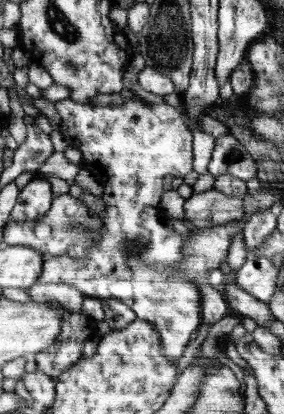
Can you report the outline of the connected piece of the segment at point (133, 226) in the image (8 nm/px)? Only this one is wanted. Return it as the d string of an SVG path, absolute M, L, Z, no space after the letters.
M65 99L55 103L55 109L57 110L57 115L61 117L61 127L60 133L67 143L73 147L78 148L83 151L83 166L85 166L92 175L95 176L97 182L101 184L104 188L103 196L100 198L105 203L105 210L102 212L104 217L104 229L102 229L101 239L98 239L97 246L90 247L89 251L85 251L84 254L79 254L78 258L71 258L68 254L61 256L48 256L44 257L43 269L41 270L40 276L36 279L36 283L61 283L69 284L74 288L77 288L84 296L91 296L95 298L106 298L106 299L118 299L128 305L135 313L136 317L148 321L151 325L155 325L157 331L159 332L159 338L161 338L161 349L160 352L162 355L168 358L169 361L178 361L189 343L189 337L191 333L197 329L197 325L201 323L201 317L199 317L199 309L202 309L201 305L201 296L200 291L197 291L198 287L195 287L194 283L187 281L184 277L178 277L172 269L174 265L182 257L182 245L185 242L182 240L182 237L179 237L177 233L173 233L167 225L161 223L162 217L161 209L159 209L159 201L161 201L161 195L163 195L163 177L167 175L174 175L174 177L185 177L187 173L193 171L193 137L192 132L189 130L189 127L185 125L182 115L175 109L175 107L164 103L143 103L143 101L135 101L135 99L125 99L125 103L114 106L110 104L107 107L103 105L91 106L89 104L81 104L75 102L71 99Z

